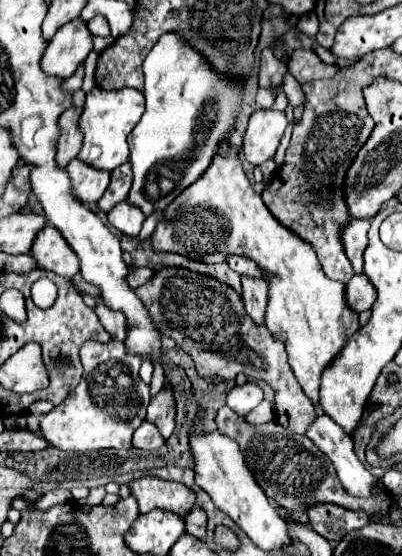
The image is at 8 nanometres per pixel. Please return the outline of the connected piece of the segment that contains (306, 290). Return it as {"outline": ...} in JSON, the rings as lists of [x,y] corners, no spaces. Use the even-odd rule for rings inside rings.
{"outline":[[[230,134],[218,142],[218,150],[206,172],[164,210],[164,218],[152,232],[152,248],[206,264],[224,262],[230,254],[258,262],[270,274],[266,328],[274,338],[284,342],[298,384],[314,406],[318,406],[320,376],[344,348],[346,340],[360,328],[358,314],[346,306],[344,284],[324,276],[316,252],[276,222],[250,186],[238,156],[240,150],[232,148]]]}

